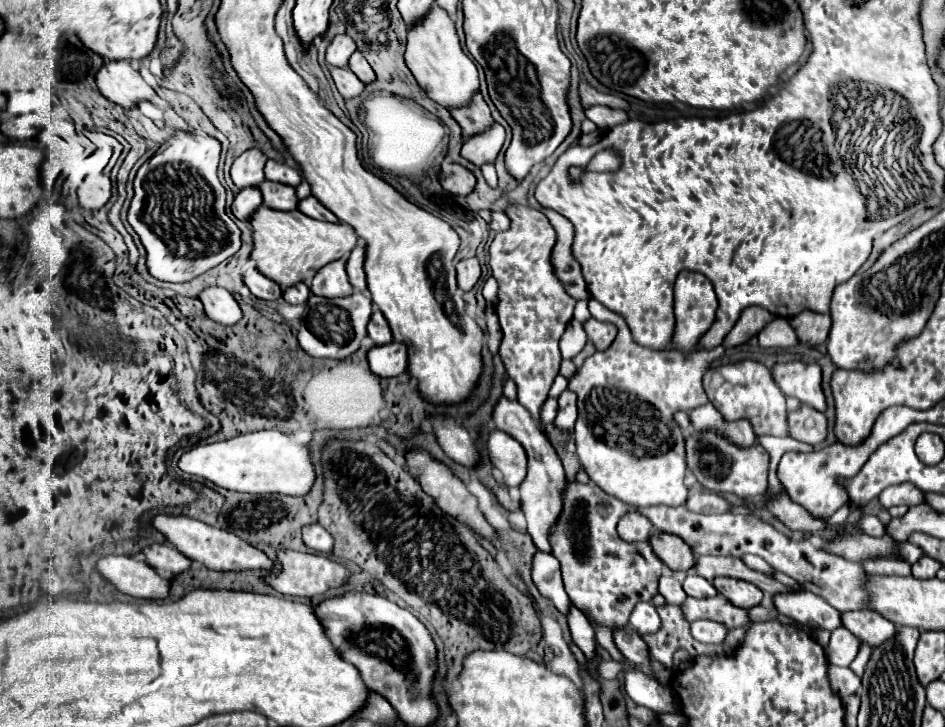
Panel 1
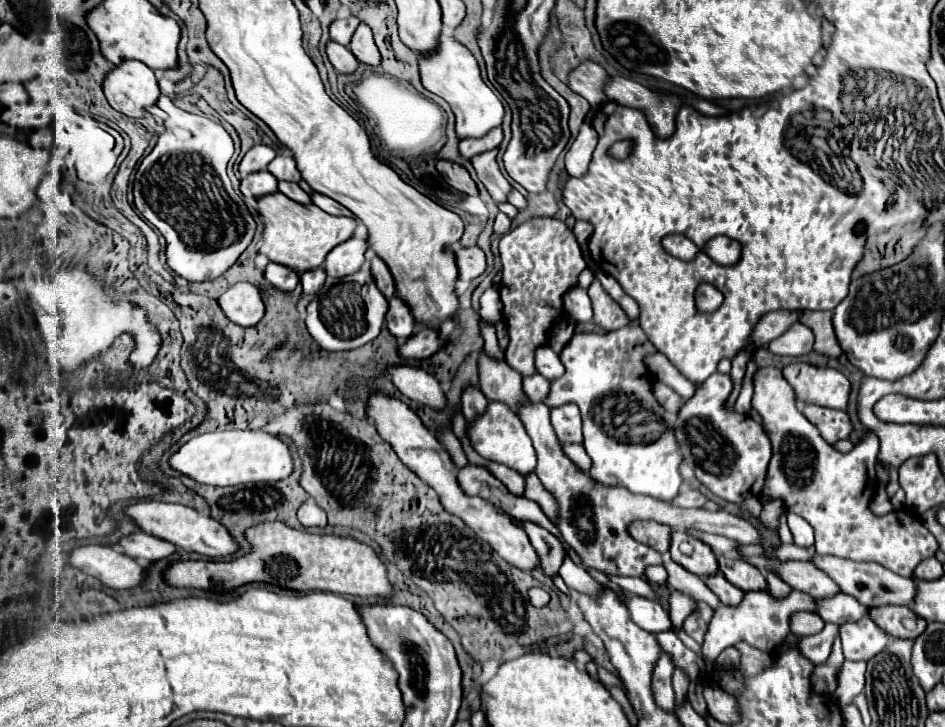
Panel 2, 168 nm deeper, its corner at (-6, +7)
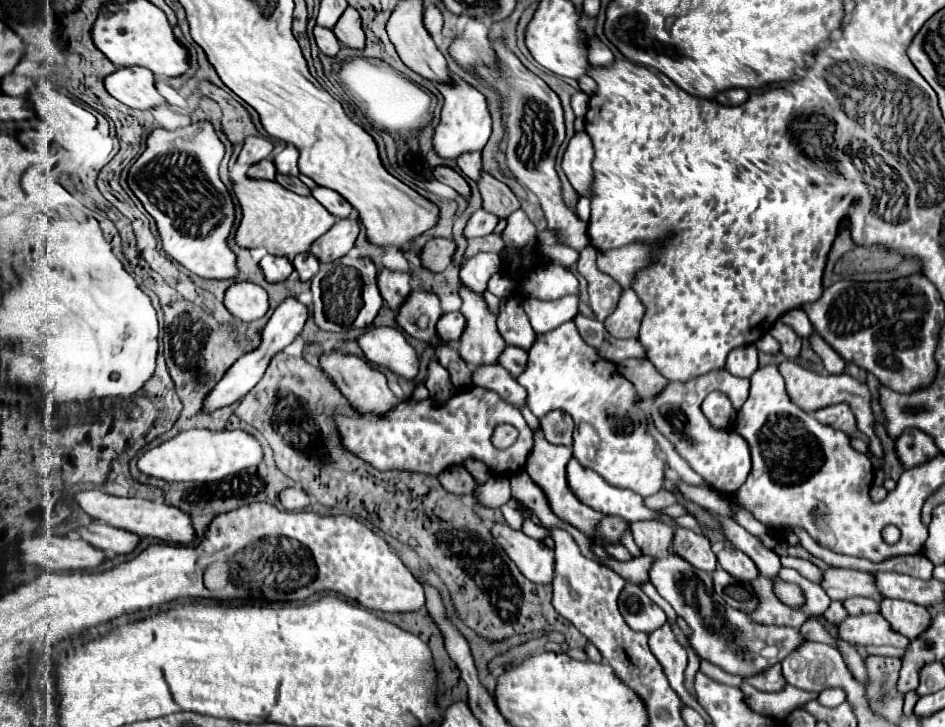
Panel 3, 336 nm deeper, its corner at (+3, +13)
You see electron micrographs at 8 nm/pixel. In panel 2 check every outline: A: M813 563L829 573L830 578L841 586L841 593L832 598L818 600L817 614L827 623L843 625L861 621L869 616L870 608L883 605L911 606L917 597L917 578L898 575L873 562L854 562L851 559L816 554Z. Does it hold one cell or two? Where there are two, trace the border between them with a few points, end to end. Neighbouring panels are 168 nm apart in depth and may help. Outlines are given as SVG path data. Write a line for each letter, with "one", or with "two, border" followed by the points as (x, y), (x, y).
A: two, border (841, 592), (851, 594), (871, 607)

